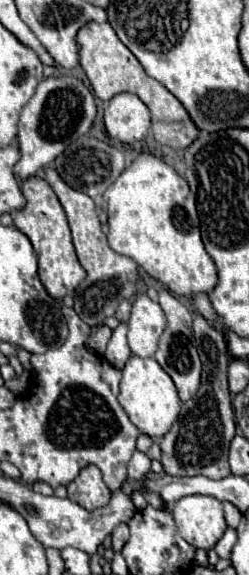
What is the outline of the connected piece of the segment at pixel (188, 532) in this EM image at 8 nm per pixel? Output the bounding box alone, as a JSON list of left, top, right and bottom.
[173,495,227,549]

